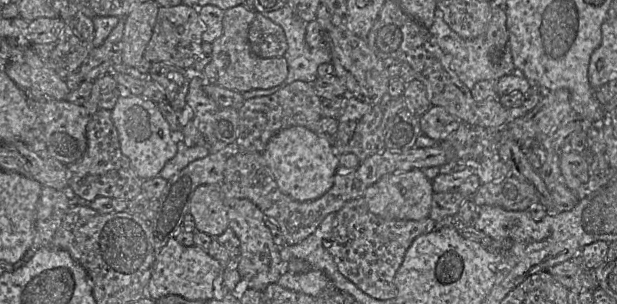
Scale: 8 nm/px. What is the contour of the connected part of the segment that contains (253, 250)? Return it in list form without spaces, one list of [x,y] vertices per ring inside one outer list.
[[[229,198],[231,228],[240,236],[243,244],[242,261],[245,277],[255,288],[266,288],[279,282],[286,273],[282,250],[278,248],[268,222],[268,215],[261,205],[247,198]]]

